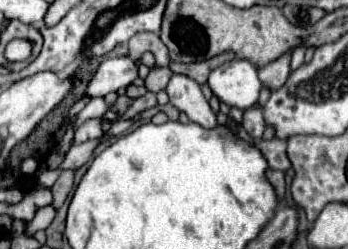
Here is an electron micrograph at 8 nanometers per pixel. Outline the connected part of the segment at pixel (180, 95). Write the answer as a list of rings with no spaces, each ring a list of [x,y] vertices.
[[[173,75],[167,85],[167,93],[169,93],[169,103],[179,111],[183,111],[193,123],[203,125],[205,129],[215,129],[221,125],[215,113],[211,111],[207,99],[203,97],[201,87],[191,77]]]

